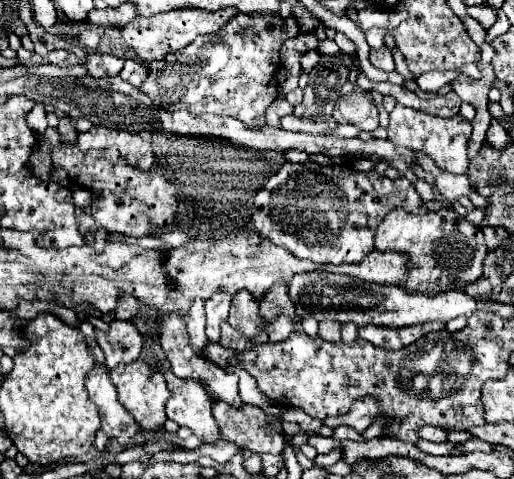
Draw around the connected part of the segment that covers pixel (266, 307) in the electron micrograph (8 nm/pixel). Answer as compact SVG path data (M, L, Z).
M273 284L273 288L269 288L269 296L265 296L265 300L261 300L259 304L259 316L263 318L277 318L279 314L289 316L291 320L299 320L299 316L295 316L295 306L289 300L287 288L285 284Z

